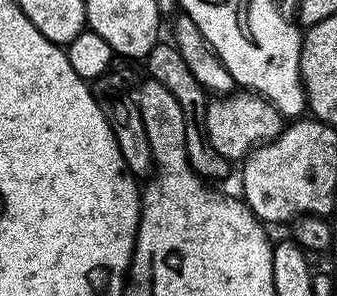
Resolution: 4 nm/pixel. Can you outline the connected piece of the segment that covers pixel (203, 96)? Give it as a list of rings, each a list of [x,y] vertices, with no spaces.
[[[158,42],[148,51],[146,63],[148,63],[147,75],[151,79],[157,80],[182,106],[182,118],[186,122],[186,154],[188,164],[205,181],[224,180],[231,174],[233,165],[218,150],[214,150],[214,145],[210,142],[210,134],[206,134],[206,110],[210,99],[209,93],[204,91],[204,87],[194,78],[194,74],[186,67],[186,62],[182,59],[182,54],[175,46],[175,43]]]

